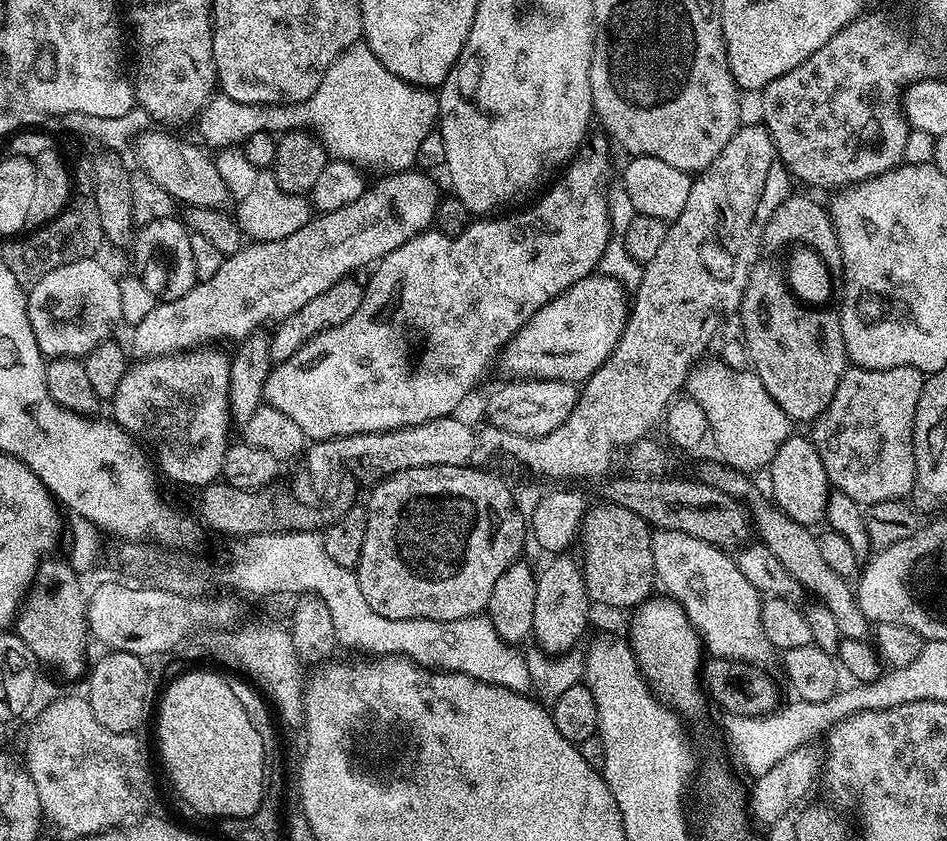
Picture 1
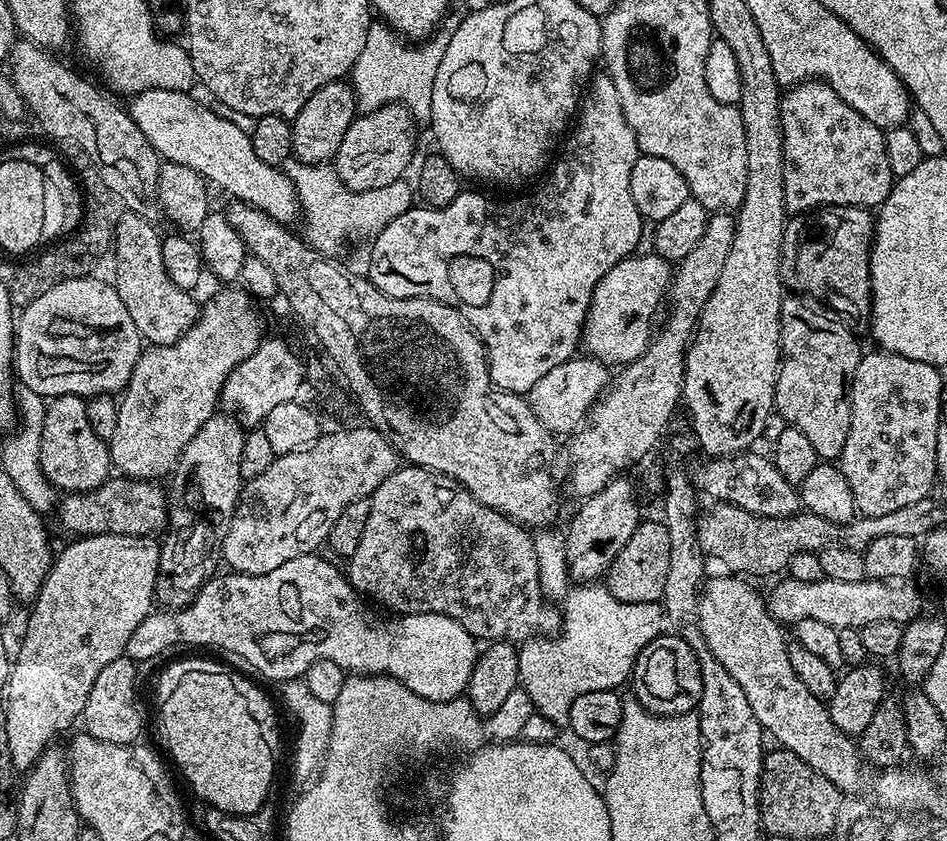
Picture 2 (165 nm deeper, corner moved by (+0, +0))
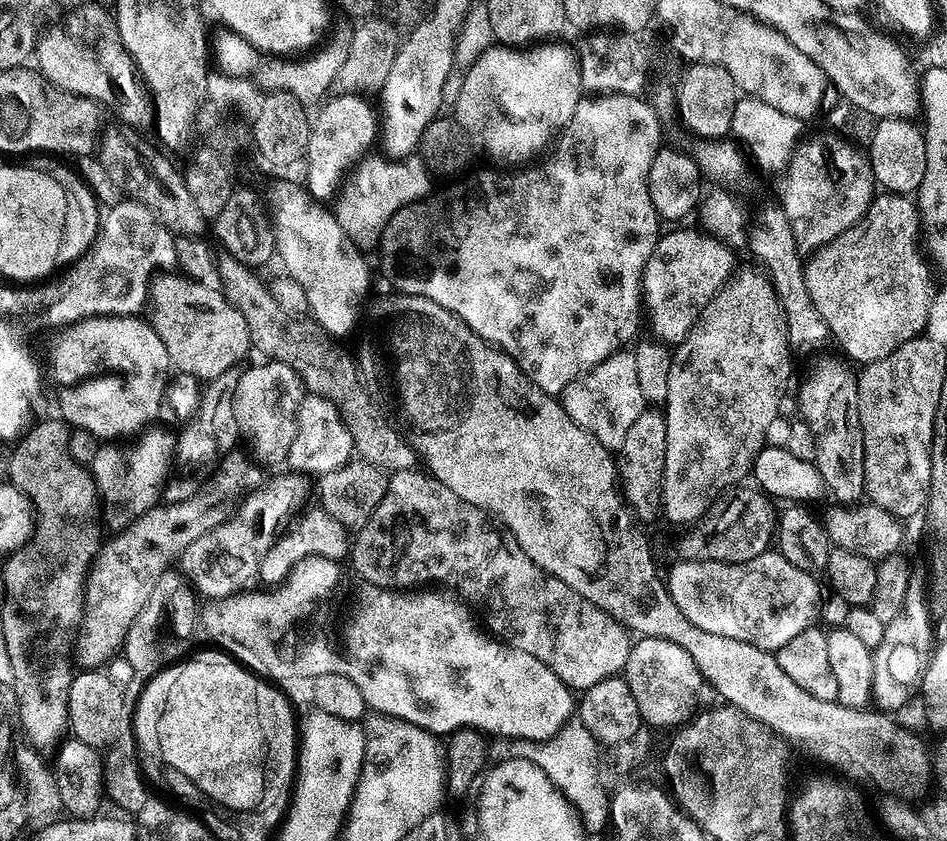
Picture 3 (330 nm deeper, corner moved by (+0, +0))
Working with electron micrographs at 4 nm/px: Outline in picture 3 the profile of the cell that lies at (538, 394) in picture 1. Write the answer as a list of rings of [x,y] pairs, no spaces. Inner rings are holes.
[[[621,350],[608,356],[589,372],[583,372],[565,386],[562,403],[566,414],[582,426],[582,430],[590,430],[602,446],[610,450],[618,450],[622,442],[626,442],[626,433],[638,419],[638,414],[646,411],[646,401],[642,398],[642,390],[638,386],[638,369],[631,351]]]

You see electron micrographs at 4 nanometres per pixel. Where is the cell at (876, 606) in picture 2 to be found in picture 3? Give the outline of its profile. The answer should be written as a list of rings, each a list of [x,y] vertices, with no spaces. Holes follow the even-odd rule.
[[[777,550],[763,552],[758,554],[758,558],[737,564],[713,560],[680,560],[666,572],[668,591],[678,602],[678,610],[682,610],[682,614],[686,614],[686,618],[690,618],[698,630],[722,634],[722,638],[738,638],[738,642],[750,642],[750,646],[758,646],[771,653],[786,646],[794,634],[802,634],[802,630],[817,623],[822,612],[822,599],[820,584],[816,580],[813,573],[792,566]]]

